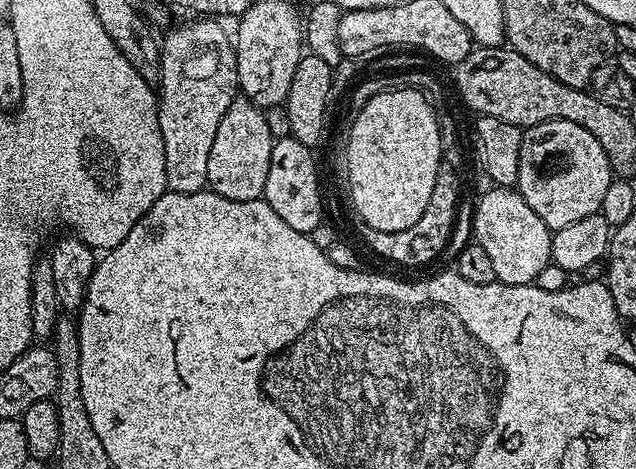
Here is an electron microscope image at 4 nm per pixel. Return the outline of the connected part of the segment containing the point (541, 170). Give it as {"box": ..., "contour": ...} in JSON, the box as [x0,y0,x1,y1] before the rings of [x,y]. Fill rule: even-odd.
{"box":[516,119,612,231],"contour":[[[548,119],[544,123],[529,126],[522,134],[520,143],[520,175],[516,186],[519,195],[544,219],[552,231],[584,219],[587,215],[599,212],[608,192],[608,183],[612,180],[612,170],[604,147],[590,132],[584,131],[580,123],[568,123],[568,119]]]}

